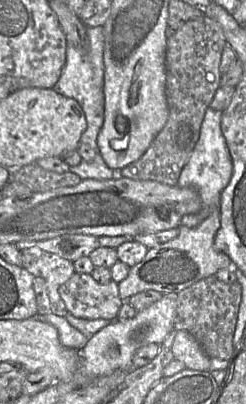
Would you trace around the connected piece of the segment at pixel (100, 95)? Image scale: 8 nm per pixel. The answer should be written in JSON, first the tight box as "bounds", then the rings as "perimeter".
{"bounds":[52,26,104,153],"perimeter":[[[104,26],[87,27],[88,49],[76,48],[67,43],[66,63],[57,83],[52,87],[57,93],[75,99],[86,114],[87,128],[79,145],[91,144],[96,153],[98,134],[104,123]]]}

